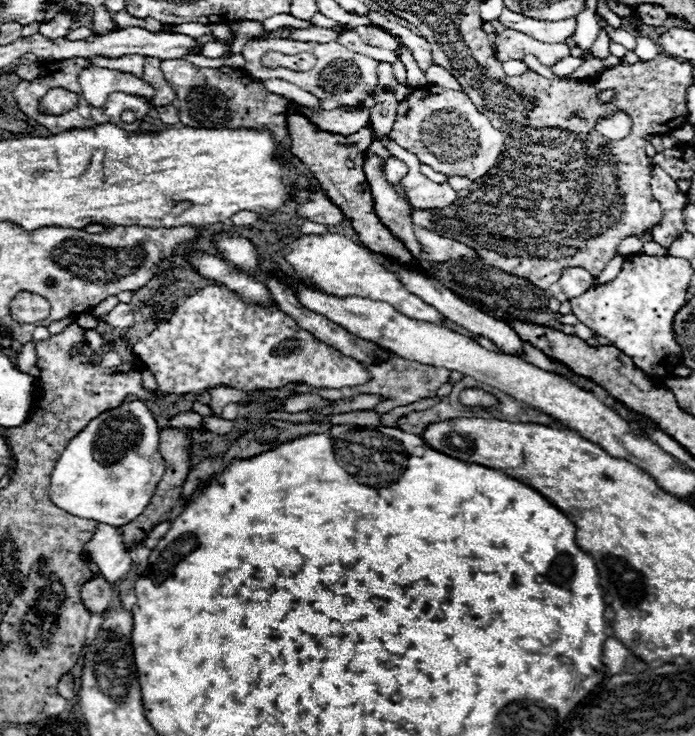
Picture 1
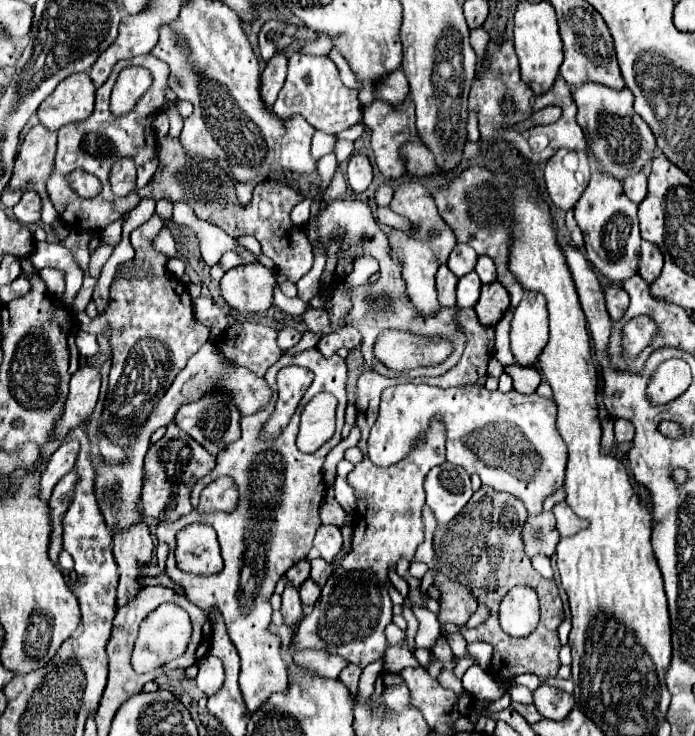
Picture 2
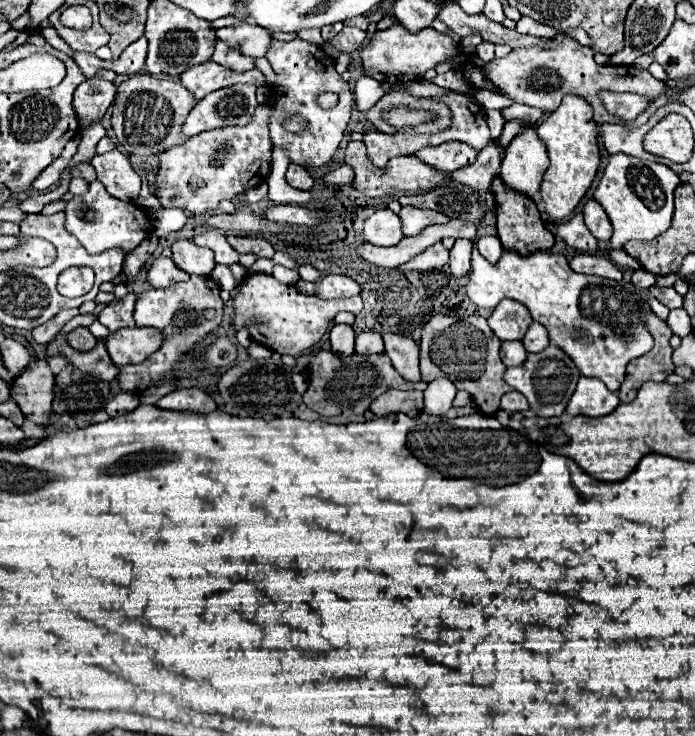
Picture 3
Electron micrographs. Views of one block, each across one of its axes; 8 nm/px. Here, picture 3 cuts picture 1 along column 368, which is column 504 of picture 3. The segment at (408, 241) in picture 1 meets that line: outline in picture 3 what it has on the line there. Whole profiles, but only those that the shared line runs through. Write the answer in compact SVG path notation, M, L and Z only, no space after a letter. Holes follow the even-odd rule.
M524 130L516 136L502 158L502 182L514 192L534 198L540 192L542 176L548 168L548 154L534 130Z

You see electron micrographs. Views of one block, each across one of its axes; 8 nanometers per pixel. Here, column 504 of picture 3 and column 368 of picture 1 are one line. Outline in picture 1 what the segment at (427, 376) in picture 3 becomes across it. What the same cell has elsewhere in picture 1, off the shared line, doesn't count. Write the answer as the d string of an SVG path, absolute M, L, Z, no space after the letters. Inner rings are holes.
M390 354L386 360L380 360L376 366L366 366L368 372L372 372L372 380L368 384L362 384L360 388L340 388L340 390L316 390L308 386L296 386L294 392L316 392L318 396L324 396L328 400L342 400L342 398L352 398L356 394L380 394L388 396L383 402L378 404L374 409L377 413L383 414L396 408L396 406L406 406L412 404L420 398L430 398L436 396L436 390L448 382L450 372L446 368L434 368L428 364L420 362L406 362L398 358L396 354Z

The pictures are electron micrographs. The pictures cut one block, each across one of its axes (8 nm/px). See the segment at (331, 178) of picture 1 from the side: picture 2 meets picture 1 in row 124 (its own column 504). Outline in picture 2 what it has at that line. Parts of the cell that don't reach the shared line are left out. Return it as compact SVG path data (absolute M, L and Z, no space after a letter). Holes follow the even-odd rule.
M498 282L482 286L480 300L476 304L476 314L482 326L494 326L500 322L500 318L508 312L510 308L510 298L504 286ZM512 364L512 366L506 366L504 372L508 376L512 376L514 390L520 394L534 394L536 388L538 388L538 384L540 384L540 380L542 380L540 374L538 374L538 370L535 368L522 368L522 366Z

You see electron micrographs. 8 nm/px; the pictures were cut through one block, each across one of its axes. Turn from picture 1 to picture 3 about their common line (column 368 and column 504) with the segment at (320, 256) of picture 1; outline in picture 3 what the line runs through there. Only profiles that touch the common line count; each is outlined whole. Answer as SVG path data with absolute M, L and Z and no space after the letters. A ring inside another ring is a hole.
M474 250L472 276L466 294L476 306L490 310L504 298L524 304L532 318L546 326L550 340L572 356L580 374L602 380L610 390L618 390L624 382L628 362L644 356L654 346L654 338L644 324L644 310L648 304L638 292L628 290L616 280L576 276L568 266L568 260L560 254L536 252L524 258L512 250L504 250L500 262L492 266Z

